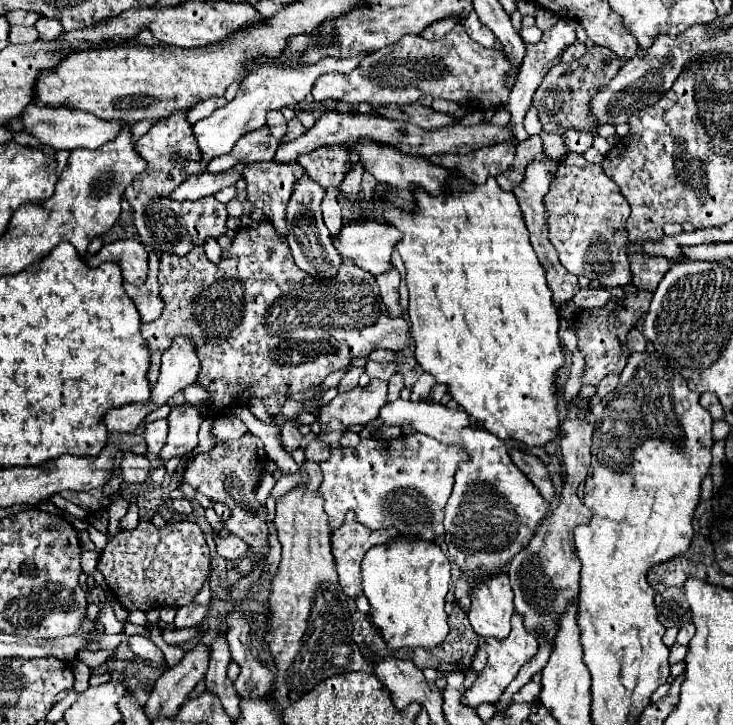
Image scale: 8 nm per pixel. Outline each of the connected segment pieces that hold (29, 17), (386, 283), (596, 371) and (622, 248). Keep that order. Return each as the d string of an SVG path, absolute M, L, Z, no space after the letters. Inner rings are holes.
M8 11L4 17L10 25L34 25L34 21L38 19L36 13L26 13L26 11Z
M396 267L388 269L388 273L382 273L380 277L376 277L378 285L380 285L380 297L388 307L390 317L400 317L402 309L398 305L398 285L400 285L400 273Z
M636 291L636 293L628 293L622 301L612 297L608 301L608 305L600 307L600 309L590 309L590 313L582 311L576 315L574 327L576 327L576 335L578 335L578 349L584 353L584 361L586 361L584 375L582 375L584 385L598 385L606 375L622 373L622 369L626 367L626 361L630 357L630 349L626 345L626 335L630 333L630 329L636 327L638 319L648 311L650 299L652 299L650 291Z
M568 153L558 167L556 179L544 197L548 209L550 241L560 253L560 263L574 275L596 279L606 287L622 287L630 283L626 219L630 205L620 187L606 177L602 165L588 163L584 155Z

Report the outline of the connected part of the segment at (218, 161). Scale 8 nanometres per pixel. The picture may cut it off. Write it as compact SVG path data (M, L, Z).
M268 127L246 133L234 147L232 153L216 157L210 161L208 171L226 171L238 163L248 165L254 161L272 161L278 149L278 139L272 137Z

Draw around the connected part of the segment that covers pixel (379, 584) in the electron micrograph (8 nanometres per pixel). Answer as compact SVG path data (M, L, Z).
M394 537L372 547L362 561L362 587L372 609L370 619L390 649L436 647L448 635L444 599L449 590L450 561L436 543L418 537Z

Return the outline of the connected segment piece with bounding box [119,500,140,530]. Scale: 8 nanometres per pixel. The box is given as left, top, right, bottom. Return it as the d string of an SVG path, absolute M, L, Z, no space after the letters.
M132 500L127 514L120 520L120 527L123 530L135 529L140 521L139 507L134 504L136 500Z

